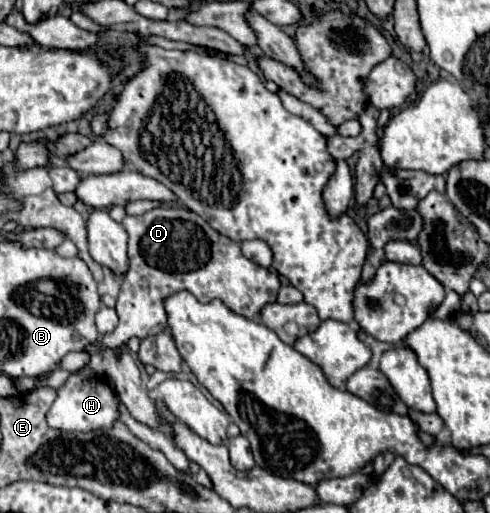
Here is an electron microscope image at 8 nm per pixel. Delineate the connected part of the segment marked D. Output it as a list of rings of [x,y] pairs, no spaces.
[[[164,205],[156,207],[152,211],[146,211],[142,215],[130,217],[126,215],[122,219],[122,227],[128,233],[128,257],[130,257],[130,269],[126,277],[122,279],[118,303],[116,303],[116,313],[120,317],[118,327],[112,333],[106,333],[100,337],[98,345],[104,349],[120,349],[124,347],[132,337],[146,339],[148,335],[158,335],[168,329],[166,321],[166,311],[164,311],[164,299],[168,295],[174,295],[178,291],[190,291],[198,301],[208,303],[212,299],[220,299],[228,309],[232,309],[238,315],[244,315],[248,319],[258,319],[260,311],[264,305],[274,303],[278,289],[280,289],[280,279],[274,269],[264,269],[258,263],[252,263],[246,259],[240,251],[240,243],[220,235],[214,231],[200,215],[192,213],[186,207],[180,205]]]

